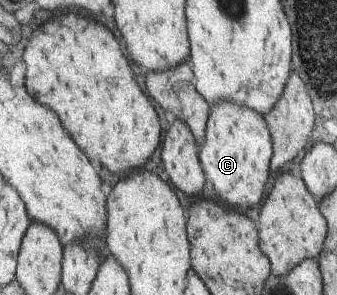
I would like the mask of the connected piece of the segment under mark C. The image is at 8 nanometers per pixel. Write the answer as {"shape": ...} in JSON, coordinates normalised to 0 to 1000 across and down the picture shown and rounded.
{"shape":[[[688,339],[650,342],[626,366],[608,475],[593,508],[602,569],[653,675],[691,695],[694,708],[706,708],[706,715],[721,719],[718,702],[739,702],[733,712],[727,705],[724,722],[754,715],[751,695],[766,695],[789,661],[789,627],[795,627],[795,607],[807,586],[810,464],[786,393],[766,373]]]}

